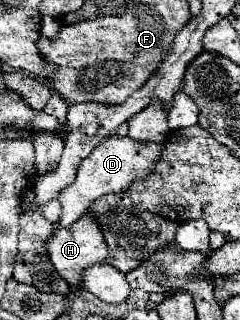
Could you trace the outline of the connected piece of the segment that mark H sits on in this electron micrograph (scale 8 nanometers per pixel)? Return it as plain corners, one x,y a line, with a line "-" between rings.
83,215
79,221
75,221
75,225
65,227
65,229
55,229
47,241
47,255
49,261
53,263
53,267
57,269
57,273
69,283
75,285
75,281
79,281
79,273
83,269
87,269
87,265
95,265
95,263
103,263
107,257
107,245
103,241
103,233
99,233
99,225
95,225
95,219
91,215

